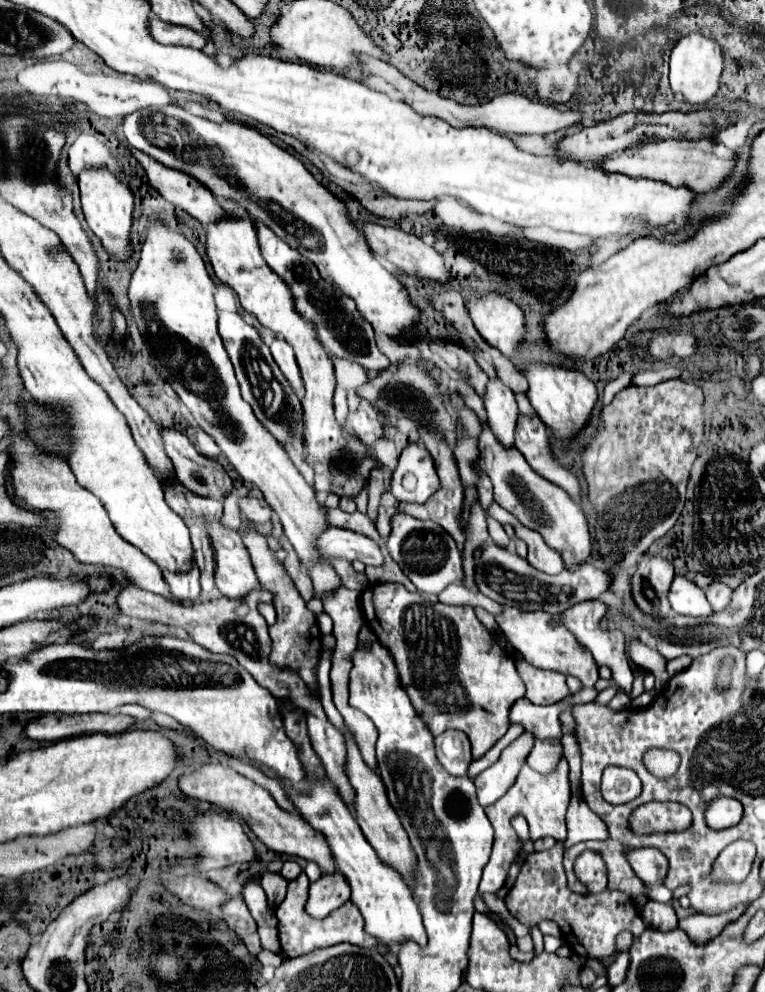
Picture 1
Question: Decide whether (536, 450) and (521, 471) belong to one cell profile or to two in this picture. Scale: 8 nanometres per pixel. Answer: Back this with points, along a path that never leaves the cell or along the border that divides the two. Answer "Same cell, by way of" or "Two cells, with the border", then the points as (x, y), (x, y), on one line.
Two cells, with the border (513, 446), (516, 446), (516, 449), (524, 455), (528, 465), (536, 473), (562, 487), (566, 493), (571, 494), (574, 501), (582, 504)

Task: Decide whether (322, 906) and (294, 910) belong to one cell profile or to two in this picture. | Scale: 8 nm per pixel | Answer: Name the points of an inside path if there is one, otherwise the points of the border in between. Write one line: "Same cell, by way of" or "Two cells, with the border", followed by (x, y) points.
Two cells, with the border (309, 882), (309, 895), (305, 912), (314, 919), (324, 920), (328, 918), (333, 913), (333, 910), (339, 909), (344, 903), (351, 900)

